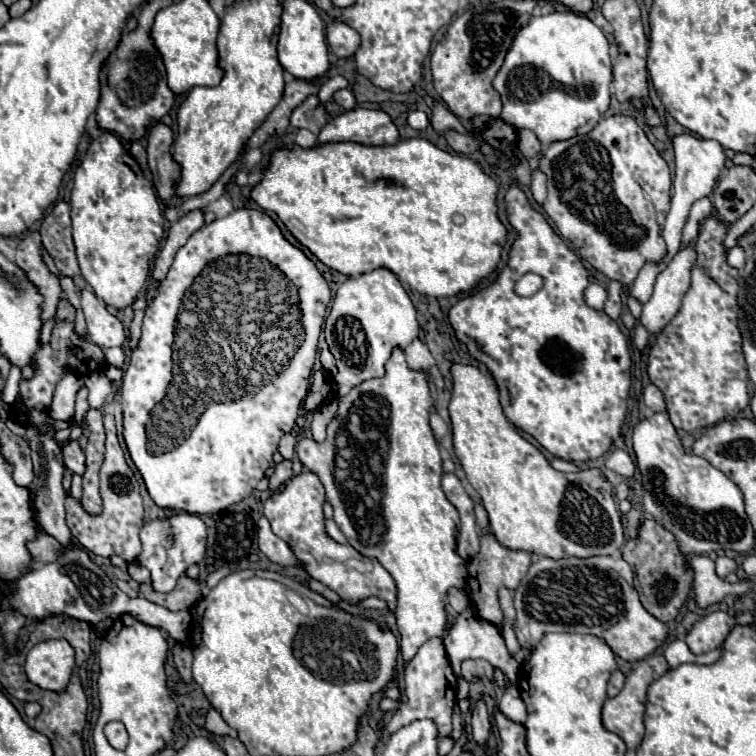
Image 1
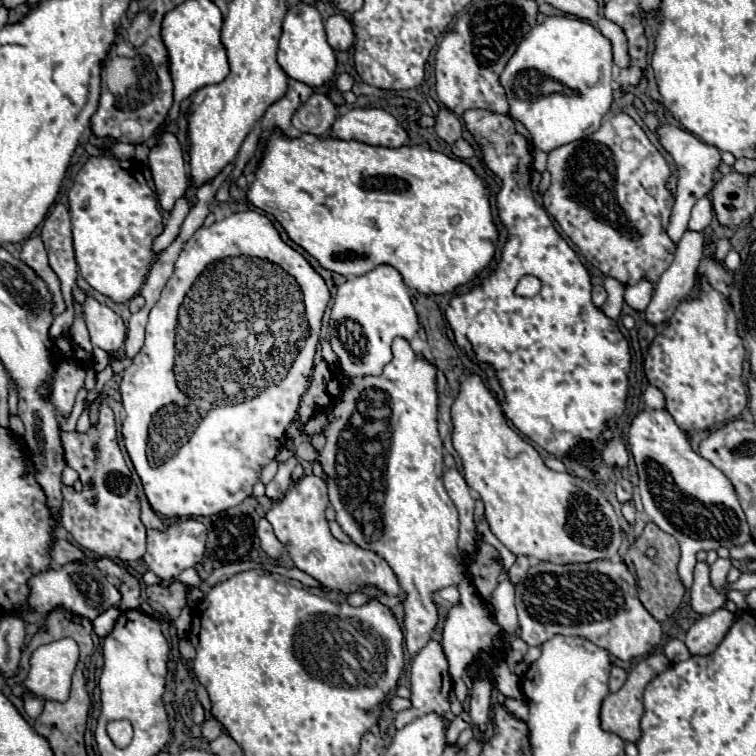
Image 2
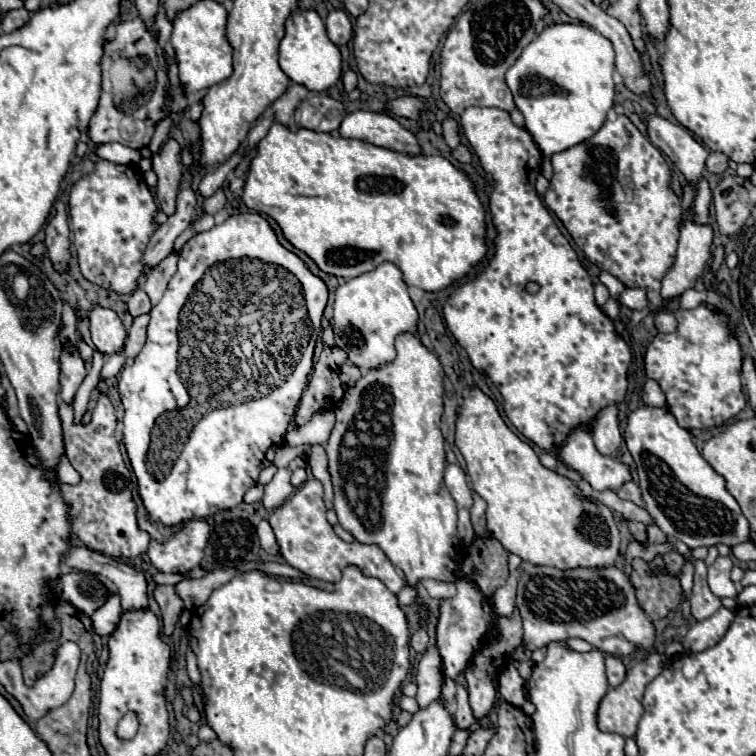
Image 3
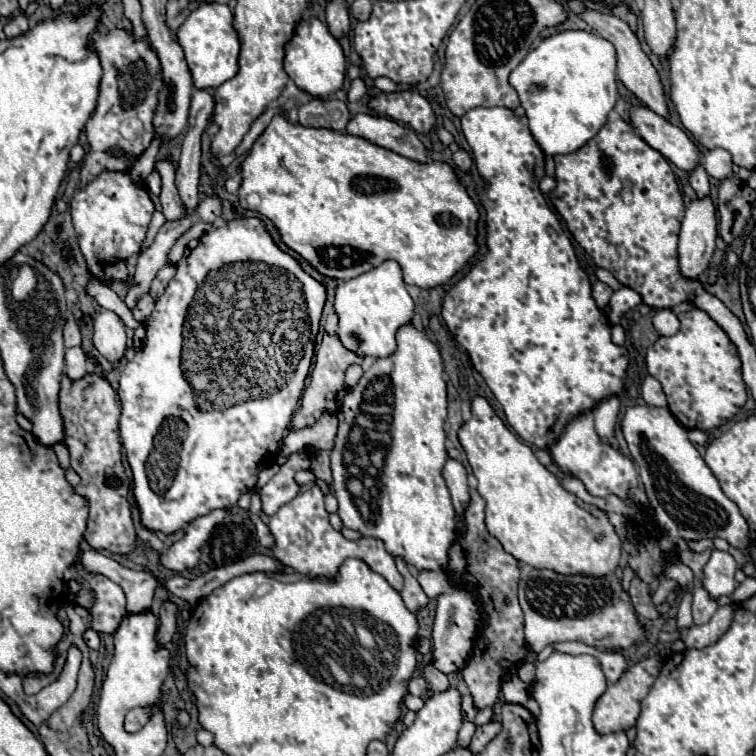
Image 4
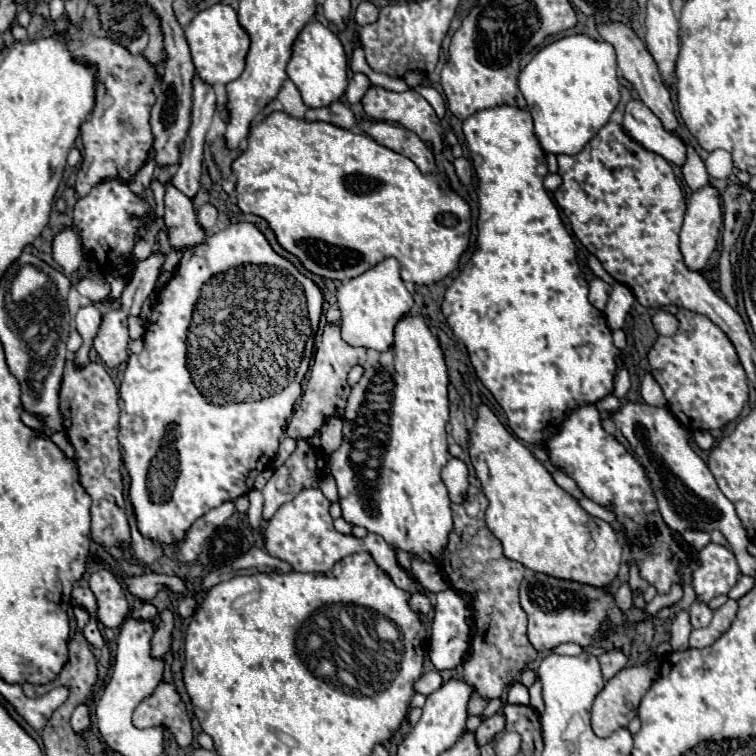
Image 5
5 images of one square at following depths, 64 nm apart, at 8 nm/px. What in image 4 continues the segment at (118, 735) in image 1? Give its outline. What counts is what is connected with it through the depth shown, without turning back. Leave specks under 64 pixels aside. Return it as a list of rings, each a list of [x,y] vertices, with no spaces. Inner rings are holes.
[[[134,708],[126,714],[124,718],[124,730],[126,732],[138,732],[146,722],[148,722],[148,716],[150,716],[150,708]]]

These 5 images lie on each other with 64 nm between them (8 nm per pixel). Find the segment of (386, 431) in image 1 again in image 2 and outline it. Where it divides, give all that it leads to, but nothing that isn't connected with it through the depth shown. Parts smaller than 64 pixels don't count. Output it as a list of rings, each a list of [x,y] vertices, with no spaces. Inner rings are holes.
[[[396,338],[394,344],[392,344],[392,352],[394,352],[394,358],[392,358],[392,362],[388,362],[384,366],[382,376],[364,376],[364,378],[356,380],[350,386],[350,390],[338,398],[338,402],[334,406],[334,416],[332,416],[332,420],[330,420],[330,424],[326,428],[326,444],[324,444],[324,448],[322,450],[316,450],[310,444],[310,440],[304,440],[304,442],[296,444],[296,456],[302,458],[302,460],[308,460],[310,464],[312,462],[320,462],[320,466],[322,466],[322,470],[326,474],[328,498],[330,498],[330,504],[336,510],[336,522],[340,524],[340,528],[352,538],[352,542],[356,546],[360,546],[364,550],[372,550],[380,558],[384,558],[388,562],[388,566],[392,568],[392,572],[396,574],[398,584],[400,584],[402,592],[406,594],[406,598],[402,602],[404,604],[404,622],[402,622],[402,628],[404,628],[404,644],[406,644],[406,650],[410,654],[416,654],[430,640],[430,636],[432,636],[432,632],[436,630],[436,624],[438,624],[438,608],[436,608],[436,602],[434,602],[434,594],[440,588],[458,586],[466,578],[466,566],[464,566],[464,560],[462,560],[462,556],[458,552],[458,546],[456,546],[456,538],[458,538],[458,510],[452,504],[452,500],[448,498],[448,494],[444,490],[444,484],[442,484],[444,460],[442,460],[442,440],[440,440],[440,434],[438,434],[438,428],[436,428],[436,418],[438,418],[436,368],[428,360],[416,358],[416,354],[412,352],[412,348],[410,348],[410,344],[406,340]]]

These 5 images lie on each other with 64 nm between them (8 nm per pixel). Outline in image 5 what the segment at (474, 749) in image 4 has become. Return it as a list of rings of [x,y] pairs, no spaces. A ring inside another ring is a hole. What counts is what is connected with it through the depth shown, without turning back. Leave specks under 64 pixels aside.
[[[494,714],[492,718],[484,720],[476,732],[474,732],[474,738],[476,738],[476,744],[478,746],[484,746],[488,744],[490,740],[494,740],[500,732],[504,732],[504,716],[502,714]]]

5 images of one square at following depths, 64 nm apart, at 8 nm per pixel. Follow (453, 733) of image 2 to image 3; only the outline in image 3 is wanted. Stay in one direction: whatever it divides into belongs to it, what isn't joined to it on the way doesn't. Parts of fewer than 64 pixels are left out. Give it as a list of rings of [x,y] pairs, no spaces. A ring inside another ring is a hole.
[[[458,678],[456,680],[456,690],[458,690],[458,696],[456,696],[456,712],[454,712],[454,726],[458,730],[464,730],[464,728],[470,728],[476,720],[472,716],[472,710],[470,710],[470,704],[468,704],[468,690],[464,686],[464,682]]]

